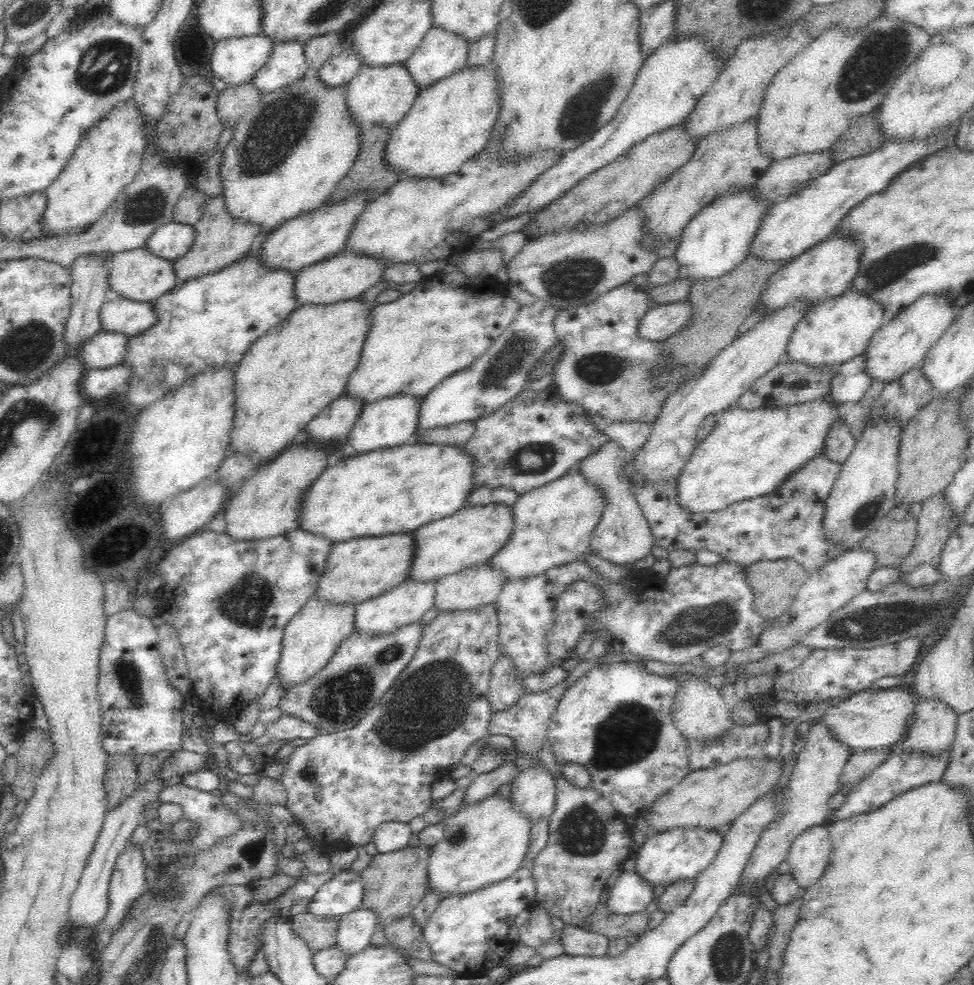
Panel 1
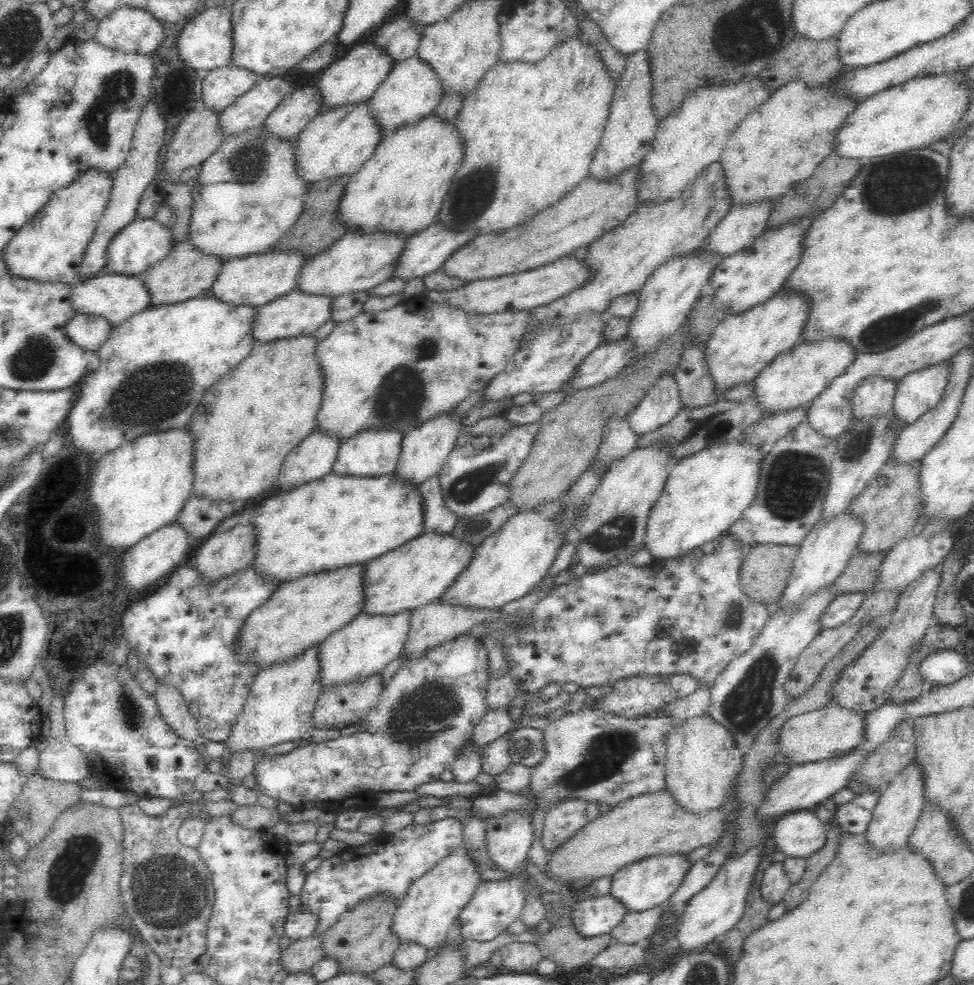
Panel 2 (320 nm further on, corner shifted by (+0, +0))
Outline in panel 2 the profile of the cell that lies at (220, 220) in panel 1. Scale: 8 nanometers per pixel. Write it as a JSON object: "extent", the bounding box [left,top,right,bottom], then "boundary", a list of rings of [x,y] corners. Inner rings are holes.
{"extent":[142,238,225,305],"boundary":[[[188,238],[175,242],[168,256],[160,263],[147,267],[142,275],[151,290],[152,305],[188,300],[208,292],[216,283],[217,276],[225,262],[225,258],[201,252],[194,244],[191,244],[191,240]]]}

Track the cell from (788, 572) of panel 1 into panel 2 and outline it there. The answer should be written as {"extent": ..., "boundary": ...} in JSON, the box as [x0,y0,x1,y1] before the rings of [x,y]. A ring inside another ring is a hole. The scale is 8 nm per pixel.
{"extent":[740,544,798,607],"boundary":[[[775,544],[756,545],[749,551],[745,551],[744,560],[740,564],[740,585],[742,585],[744,594],[750,597],[750,600],[758,602],[767,607],[773,607],[778,603],[778,600],[782,597],[784,590],[788,584],[792,567],[794,566],[795,556],[798,546],[776,546]]]}

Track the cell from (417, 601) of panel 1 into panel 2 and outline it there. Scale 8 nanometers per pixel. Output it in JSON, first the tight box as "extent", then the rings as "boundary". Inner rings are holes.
{"extent":[322,609,412,686],"boundary":[[[412,609],[395,613],[370,613],[362,611],[354,620],[337,628],[322,641],[322,686],[332,683],[347,683],[352,679],[363,679],[372,673],[382,671],[403,653],[404,644],[410,632]]]}

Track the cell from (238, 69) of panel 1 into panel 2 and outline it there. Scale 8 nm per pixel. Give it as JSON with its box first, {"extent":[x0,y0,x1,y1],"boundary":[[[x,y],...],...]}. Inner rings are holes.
{"extent":[200,62,260,112],"boundary":[[[234,62],[210,69],[202,78],[200,103],[218,112],[223,111],[237,96],[248,92],[260,77],[256,71]]]}

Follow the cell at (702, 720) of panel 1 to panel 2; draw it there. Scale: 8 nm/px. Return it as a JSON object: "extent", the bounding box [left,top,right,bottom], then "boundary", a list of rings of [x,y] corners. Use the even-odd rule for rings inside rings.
{"extent":[667,713,744,813],"boundary":[[[706,713],[676,720],[667,739],[667,785],[672,795],[693,813],[720,808],[732,780],[744,766],[744,753],[727,726]]]}

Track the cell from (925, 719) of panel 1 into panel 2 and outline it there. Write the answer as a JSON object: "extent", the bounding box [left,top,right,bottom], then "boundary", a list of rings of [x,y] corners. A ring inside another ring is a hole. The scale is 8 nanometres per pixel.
{"extent":[866,758,927,852],"boundary":[[[915,758],[900,772],[896,772],[894,778],[890,780],[890,784],[882,789],[872,820],[866,828],[869,840],[877,850],[886,852],[892,848],[900,848],[907,844],[909,837],[913,834],[918,817],[926,803],[927,776],[923,772],[924,770],[919,758]]]}

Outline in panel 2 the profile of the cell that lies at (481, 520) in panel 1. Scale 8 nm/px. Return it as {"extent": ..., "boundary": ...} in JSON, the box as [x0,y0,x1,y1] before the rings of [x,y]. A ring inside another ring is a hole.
{"extent":[364,532,476,613],"boundary":[[[425,532],[367,562],[364,576],[366,606],[370,613],[395,613],[440,599],[468,568],[476,554],[476,543],[450,532]]]}

